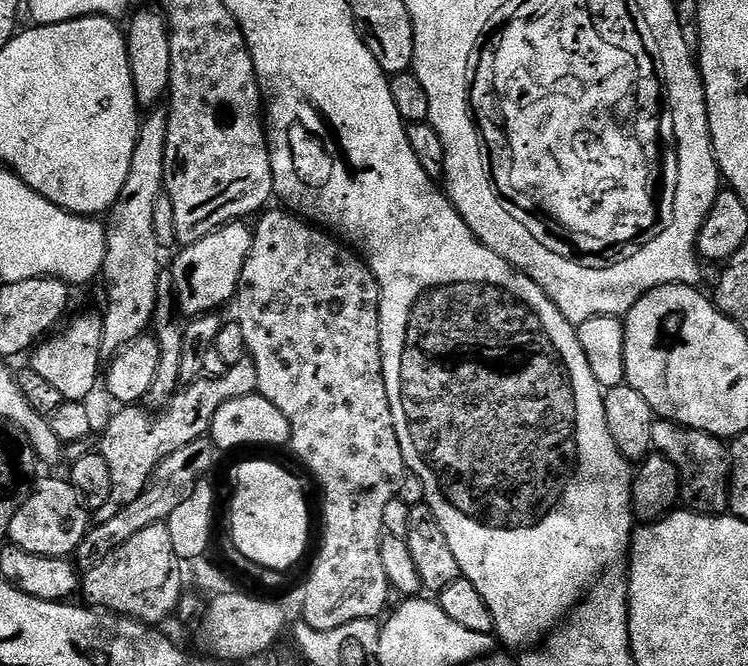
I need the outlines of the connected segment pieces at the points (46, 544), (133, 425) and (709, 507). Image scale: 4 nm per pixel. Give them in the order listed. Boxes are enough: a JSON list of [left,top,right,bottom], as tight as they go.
[[8,479,90,557],[95,358,258,523],[652,419,730,514]]

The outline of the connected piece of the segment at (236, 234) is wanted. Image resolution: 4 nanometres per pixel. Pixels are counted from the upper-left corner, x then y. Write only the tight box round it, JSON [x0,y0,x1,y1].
[170,222,254,317]

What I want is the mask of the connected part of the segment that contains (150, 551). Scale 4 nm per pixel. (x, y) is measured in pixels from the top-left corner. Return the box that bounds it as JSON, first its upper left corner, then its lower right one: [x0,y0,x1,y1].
[82,523,186,626]

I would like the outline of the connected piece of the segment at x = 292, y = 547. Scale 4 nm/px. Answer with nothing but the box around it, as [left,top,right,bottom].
[231,460,308,573]

